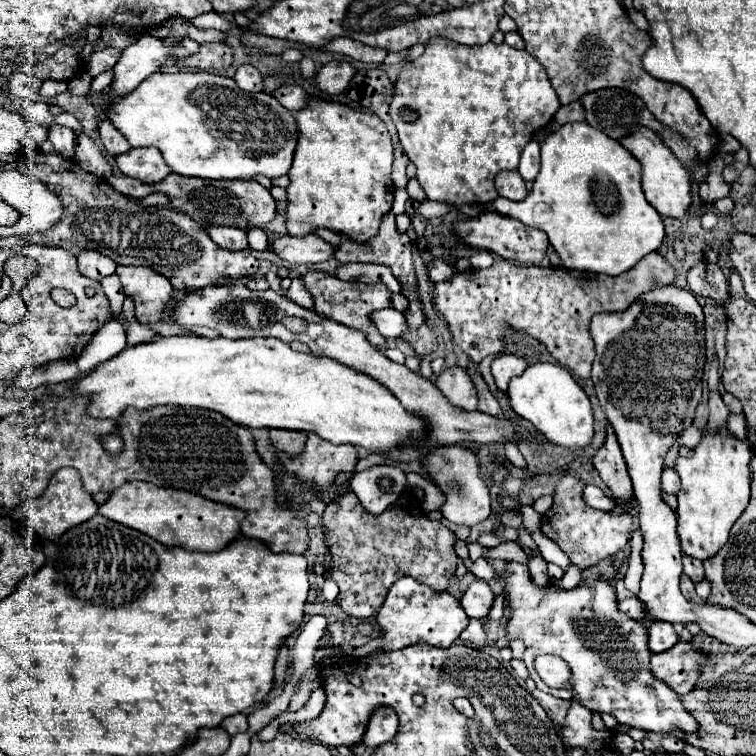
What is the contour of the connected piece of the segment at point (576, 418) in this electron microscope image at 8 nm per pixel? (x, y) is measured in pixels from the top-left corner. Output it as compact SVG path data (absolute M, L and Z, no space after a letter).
M531 363L523 375L513 377L507 389L511 409L527 419L549 441L567 447L581 449L593 439L593 413L591 401L585 391L575 383L571 373L557 363Z

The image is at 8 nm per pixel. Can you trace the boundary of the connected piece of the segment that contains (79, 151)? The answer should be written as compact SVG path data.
M77 135L77 141L75 141L75 161L85 171L95 173L101 179L109 179L111 177L111 165L101 155L97 145L93 145L93 141L89 137L85 137L85 135Z

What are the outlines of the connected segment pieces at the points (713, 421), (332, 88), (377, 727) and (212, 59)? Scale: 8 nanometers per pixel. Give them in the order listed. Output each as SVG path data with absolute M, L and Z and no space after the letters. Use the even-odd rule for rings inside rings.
M709 391L709 427L727 427L729 409L717 391Z
M331 61L315 77L315 87L327 95L343 93L353 77L355 69L347 61Z
M379 707L369 717L369 723L367 723L367 729L363 735L363 743L367 747L375 749L375 747L391 741L397 733L397 727L399 727L399 721L397 721L395 711L391 707Z
M205 43L201 45L199 53L179 61L179 69L211 73L217 69L227 69L232 62L231 47L227 47L227 43Z

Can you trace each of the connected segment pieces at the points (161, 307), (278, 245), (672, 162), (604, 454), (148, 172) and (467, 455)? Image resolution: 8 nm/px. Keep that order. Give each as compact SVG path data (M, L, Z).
M117 267L117 275L127 295L135 301L135 317L139 323L165 321L171 309L173 287L167 277L149 267Z
M283 235L283 237L273 239L269 247L271 251L275 251L277 257L293 265L321 263L321 261L331 259L335 253L335 249L317 235L305 235L305 237Z
M641 129L625 139L621 139L621 145L633 153L633 157L641 163L641 183L643 183L643 193L647 201L661 213L661 217L671 217L671 219L683 219L685 213L689 211L693 199L691 199L691 177L683 169L681 161L671 153L669 147L651 131L651 129Z
M607 425L607 439L605 439L603 447L595 453L593 465L599 473L599 477L603 479L603 483L611 489L613 499L619 505L625 505L633 499L631 477L627 473L627 465L625 465L619 441L617 441L611 425Z
M153 147L131 149L129 153L119 155L115 161L123 175L139 179L147 185L161 183L171 173L169 165L165 165L165 161L161 157L161 151L153 149Z
M445 445L435 447L423 457L423 467L429 479L439 487L439 491L445 495L445 503L441 505L441 513L447 521L455 525L475 527L483 523L491 513L491 495L489 487L485 485L485 479L479 469L479 461L471 449L465 449L461 445Z

